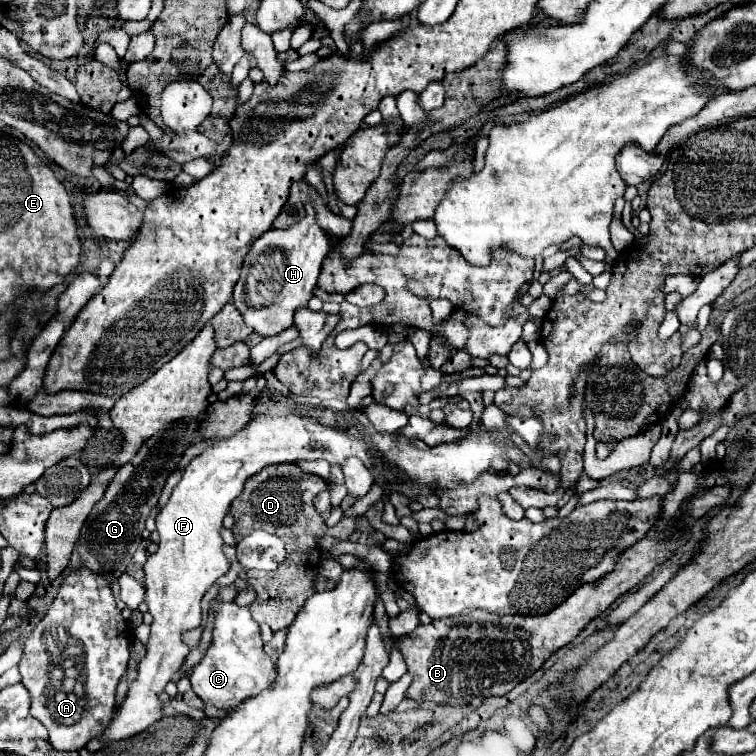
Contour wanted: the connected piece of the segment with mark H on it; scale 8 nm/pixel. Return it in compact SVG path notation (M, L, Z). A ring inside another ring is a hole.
M307 202L303 220L287 230L271 228L265 232L255 240L243 262L241 278L233 290L233 304L243 314L247 326L261 336L275 336L293 326L295 310L307 306L313 296L321 264L331 250L331 238L327 238L327 232L317 224L315 216L315 208Z

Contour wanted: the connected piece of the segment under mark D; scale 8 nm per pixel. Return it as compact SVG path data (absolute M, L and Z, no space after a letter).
M291 464L267 466L245 482L243 492L231 504L231 516L235 518L235 526L233 526L235 540L241 540L255 528L263 528L283 538L287 546L287 558L275 572L269 574L269 578L249 580L249 584L257 592L257 600L249 606L249 610L255 622L269 624L273 632L289 628L295 614L303 608L305 600L313 596L313 580L319 566L317 564L319 552L315 538L319 534L327 534L325 520L321 518L321 514L317 514L313 506L313 498L319 494L319 490L325 488L327 484L319 476L307 474L299 466L291 466Z

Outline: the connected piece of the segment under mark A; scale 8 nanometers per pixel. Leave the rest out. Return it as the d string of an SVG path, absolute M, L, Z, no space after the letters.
M89 568L73 570L65 576L47 614L33 626L25 644L19 670L31 694L31 716L49 732L49 742L59 752L81 750L91 738L103 734L115 710L115 690L129 662L129 624L115 604L109 580Z

